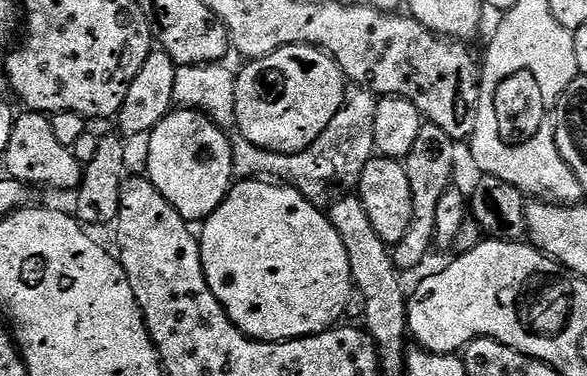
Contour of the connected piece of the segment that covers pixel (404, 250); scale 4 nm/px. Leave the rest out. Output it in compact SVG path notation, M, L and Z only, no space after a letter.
M424 122L417 142L414 143L413 149L409 149L405 166L409 173L409 189L413 189L413 217L405 237L401 237L401 241L394 244L396 268L415 267L433 251L437 205L441 201L441 196L445 194L445 189L453 183L451 174L455 171L455 147L456 140L451 139L449 133L445 133L445 129L437 129L437 125Z

